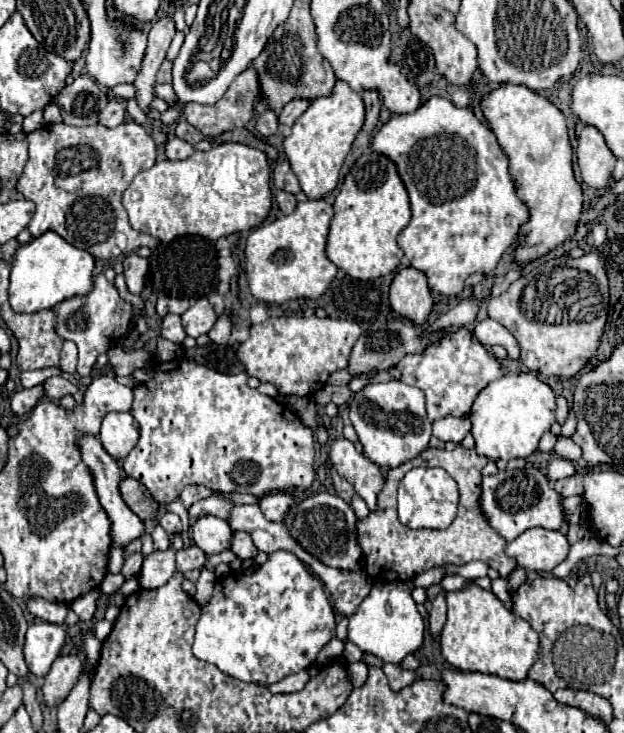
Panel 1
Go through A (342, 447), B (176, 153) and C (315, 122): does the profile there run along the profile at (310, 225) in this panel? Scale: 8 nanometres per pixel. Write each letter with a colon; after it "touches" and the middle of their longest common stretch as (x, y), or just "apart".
A: apart
B: apart
C: touches (316, 198)

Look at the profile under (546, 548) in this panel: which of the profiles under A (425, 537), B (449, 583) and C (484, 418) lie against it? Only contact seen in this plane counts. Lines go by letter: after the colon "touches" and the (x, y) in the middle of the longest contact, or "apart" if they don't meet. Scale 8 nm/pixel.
A: touches (509, 555)
B: apart
C: apart

